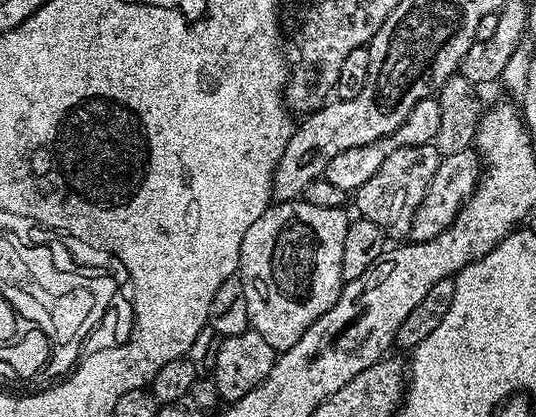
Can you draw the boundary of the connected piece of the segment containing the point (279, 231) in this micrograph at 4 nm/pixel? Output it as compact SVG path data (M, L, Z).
M279 201L267 208L241 241L237 277L245 285L250 326L276 353L288 351L337 301L343 291L341 253L349 215L343 207L324 209L302 201Z

